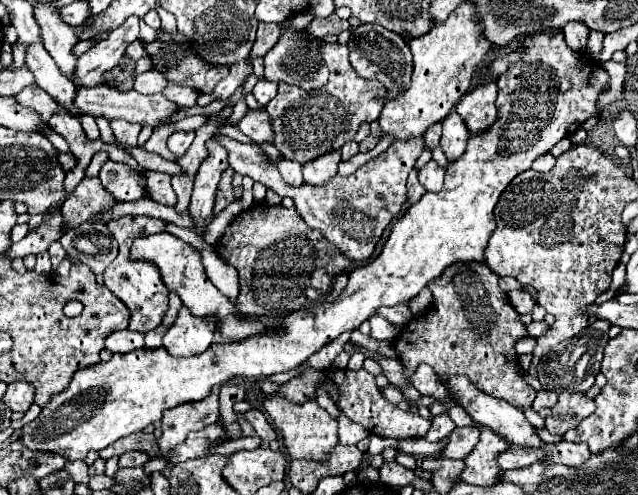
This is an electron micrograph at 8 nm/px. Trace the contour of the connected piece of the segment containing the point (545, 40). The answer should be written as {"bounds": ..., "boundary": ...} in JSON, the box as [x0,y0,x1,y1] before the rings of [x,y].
{"bounds":[22,31,608,461],"boundary":[[[540,31],[540,35],[530,35],[528,43],[524,43],[524,49],[526,49],[524,57],[498,79],[498,99],[496,99],[498,119],[492,131],[484,131],[484,135],[470,137],[464,155],[456,163],[448,165],[442,191],[426,193],[416,205],[412,205],[394,223],[390,237],[382,247],[380,255],[374,261],[352,269],[348,285],[336,297],[336,301],[322,301],[306,309],[294,311],[274,321],[272,329],[268,329],[262,335],[252,335],[236,343],[214,343],[212,347],[208,347],[208,351],[200,355],[174,357],[166,351],[166,347],[158,347],[158,349],[142,347],[130,353],[116,353],[106,363],[84,367],[76,371],[68,389],[62,391],[60,395],[54,395],[54,399],[50,399],[50,403],[42,409],[42,413],[22,429],[24,445],[30,449],[58,451],[68,461],[84,459],[90,449],[100,451],[110,443],[114,443],[116,439],[142,431],[154,421],[160,421],[164,409],[206,399],[214,385],[224,385],[234,377],[270,377],[274,373],[284,373],[300,367],[310,355],[320,351],[338,335],[358,329],[364,321],[376,315],[380,307],[384,305],[392,307],[392,305],[410,301],[430,281],[438,279],[446,267],[454,263],[466,263],[466,261],[486,263],[484,249],[488,247],[488,239],[494,231],[494,207],[498,203],[500,193],[516,175],[530,169],[534,159],[548,153],[556,141],[574,133],[588,117],[592,117],[598,111],[596,109],[598,93],[608,85],[606,71],[586,53],[572,51],[564,41],[562,31]]]}

